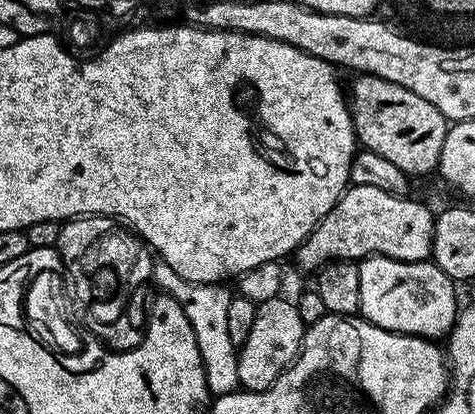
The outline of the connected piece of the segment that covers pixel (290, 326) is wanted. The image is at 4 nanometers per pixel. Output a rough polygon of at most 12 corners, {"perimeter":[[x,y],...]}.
{"perimeter":[[293,301],[258,303],[238,384],[266,390],[302,349]]}

